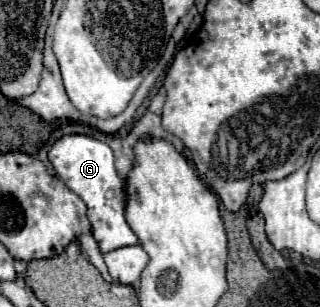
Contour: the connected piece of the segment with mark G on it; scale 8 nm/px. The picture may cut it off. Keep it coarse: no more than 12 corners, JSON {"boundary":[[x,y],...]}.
{"boundary":[[66,135],[48,155],[86,203],[100,253],[136,245],[112,149]]}

